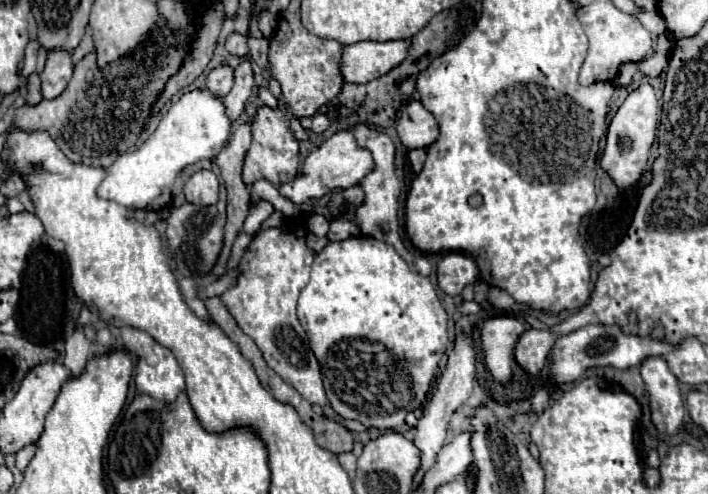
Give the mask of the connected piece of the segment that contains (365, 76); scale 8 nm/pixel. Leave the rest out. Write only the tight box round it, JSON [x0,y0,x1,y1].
[341,40,409,84]

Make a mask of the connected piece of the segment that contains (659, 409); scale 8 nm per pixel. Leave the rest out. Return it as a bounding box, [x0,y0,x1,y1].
[641,358,685,434]

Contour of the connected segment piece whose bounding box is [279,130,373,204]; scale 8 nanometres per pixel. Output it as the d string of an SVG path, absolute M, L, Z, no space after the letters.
M349 130L337 132L331 138L327 138L317 150L313 150L305 162L303 162L303 172L295 176L295 180L289 180L279 186L281 196L293 200L295 204L303 204L309 198L323 198L327 192L333 188L349 188L359 184L359 180L373 170L373 158L367 150L361 150L355 144L355 138Z

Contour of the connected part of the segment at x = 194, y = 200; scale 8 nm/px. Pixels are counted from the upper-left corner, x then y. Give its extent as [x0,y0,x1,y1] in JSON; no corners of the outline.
[185,170,219,206]

